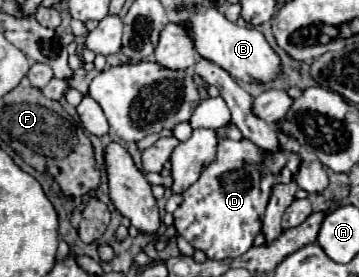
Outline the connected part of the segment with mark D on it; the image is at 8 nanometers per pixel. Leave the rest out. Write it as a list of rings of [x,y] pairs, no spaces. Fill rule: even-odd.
[[[220,138],[216,146],[216,158],[202,170],[198,182],[194,182],[182,196],[184,202],[174,212],[174,226],[180,236],[184,236],[196,250],[202,250],[210,260],[224,260],[224,258],[238,258],[252,248],[256,234],[262,230],[262,216],[272,196],[274,186],[290,184],[302,164],[302,156],[278,148],[276,152],[262,154],[262,151],[250,140],[230,140]]]

